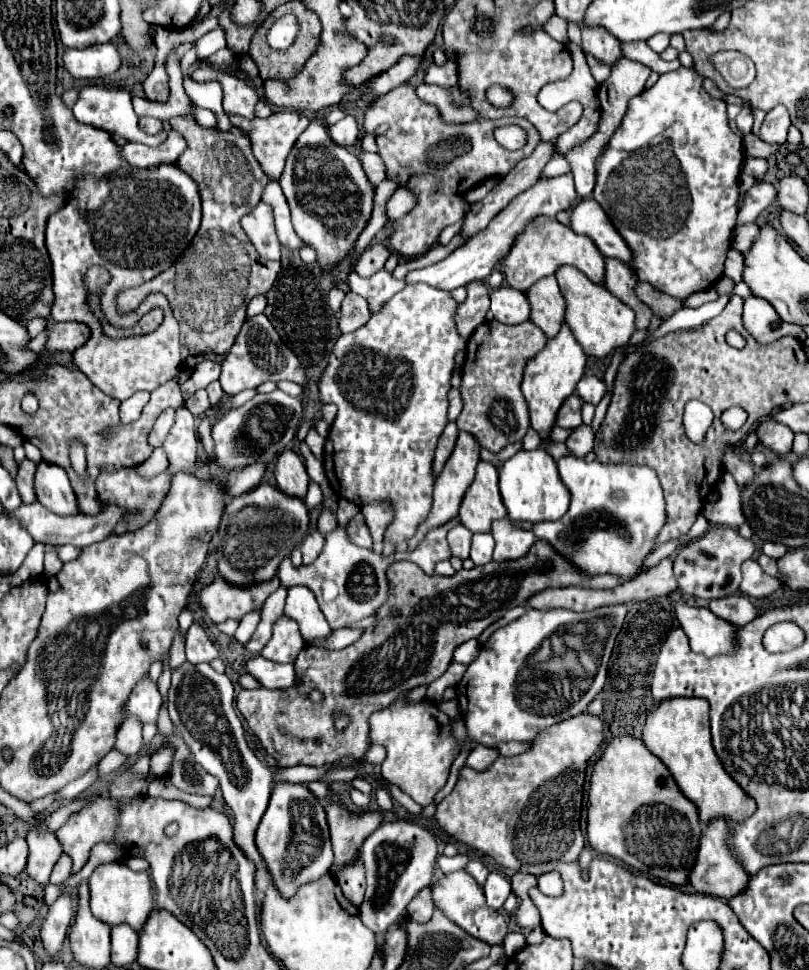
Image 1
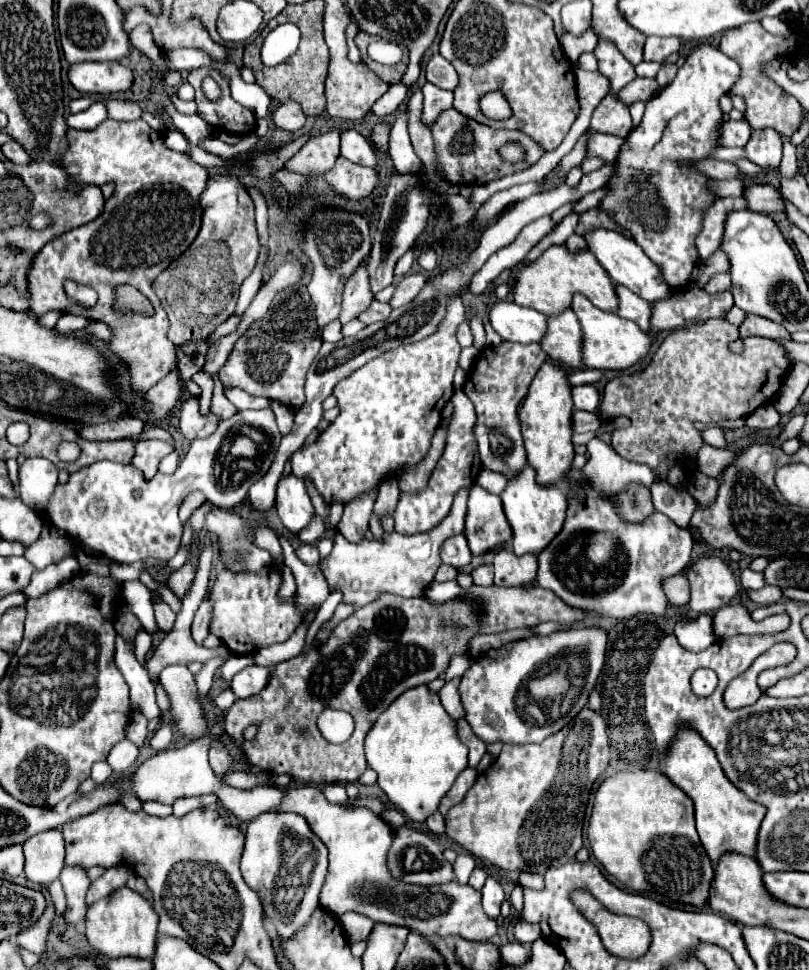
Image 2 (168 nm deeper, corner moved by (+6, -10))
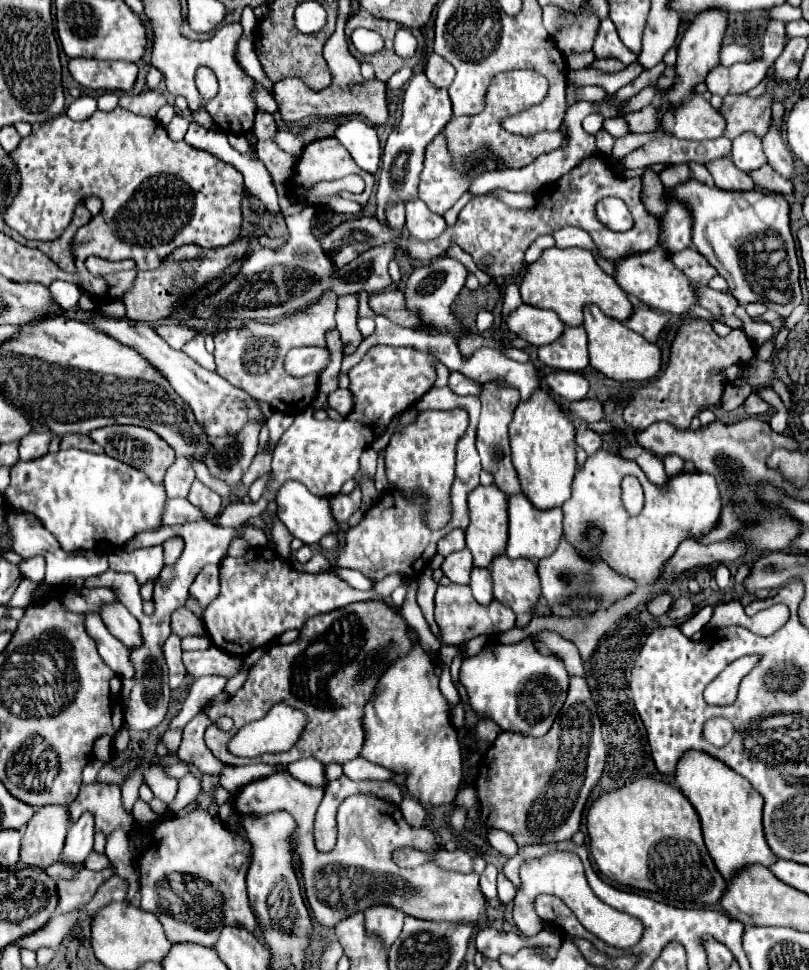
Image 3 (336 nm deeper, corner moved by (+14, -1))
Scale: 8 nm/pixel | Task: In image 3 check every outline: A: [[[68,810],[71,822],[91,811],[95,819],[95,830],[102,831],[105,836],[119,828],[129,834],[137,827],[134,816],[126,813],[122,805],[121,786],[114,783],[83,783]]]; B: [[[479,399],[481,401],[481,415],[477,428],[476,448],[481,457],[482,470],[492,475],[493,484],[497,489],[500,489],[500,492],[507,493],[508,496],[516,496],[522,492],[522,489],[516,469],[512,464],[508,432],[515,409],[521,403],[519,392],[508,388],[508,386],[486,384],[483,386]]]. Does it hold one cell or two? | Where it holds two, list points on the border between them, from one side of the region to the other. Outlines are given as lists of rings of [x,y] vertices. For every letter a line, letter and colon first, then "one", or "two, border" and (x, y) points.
A: one
B: one

